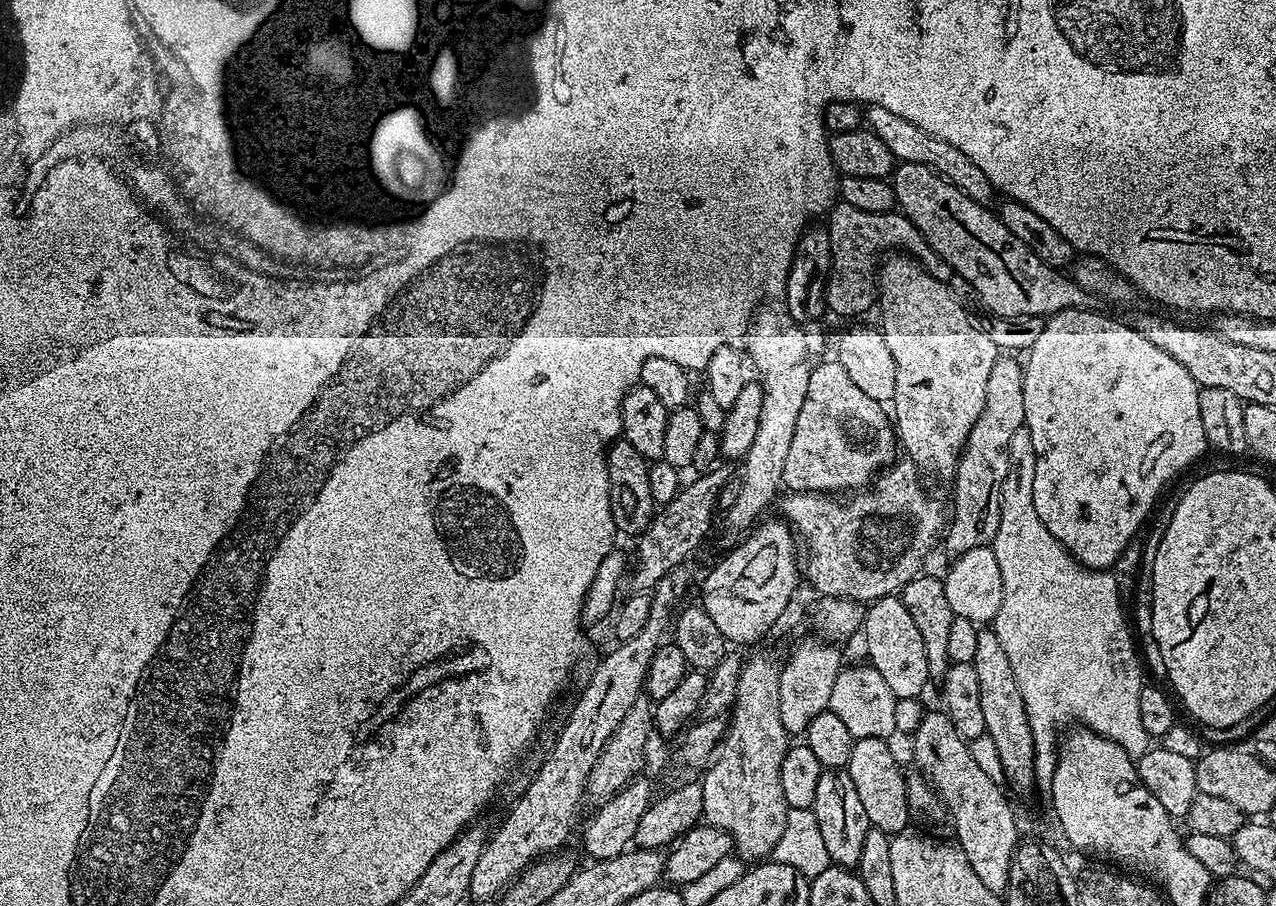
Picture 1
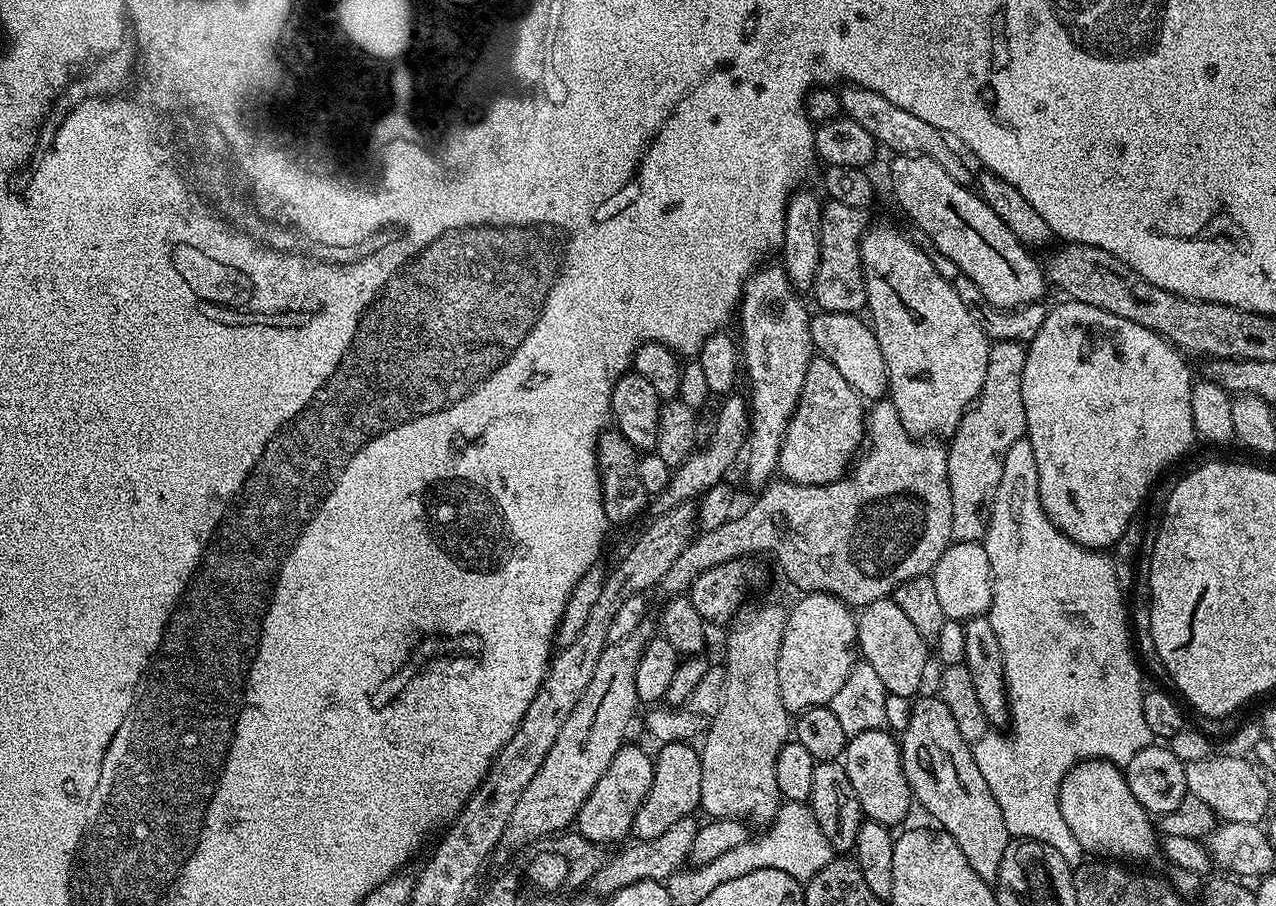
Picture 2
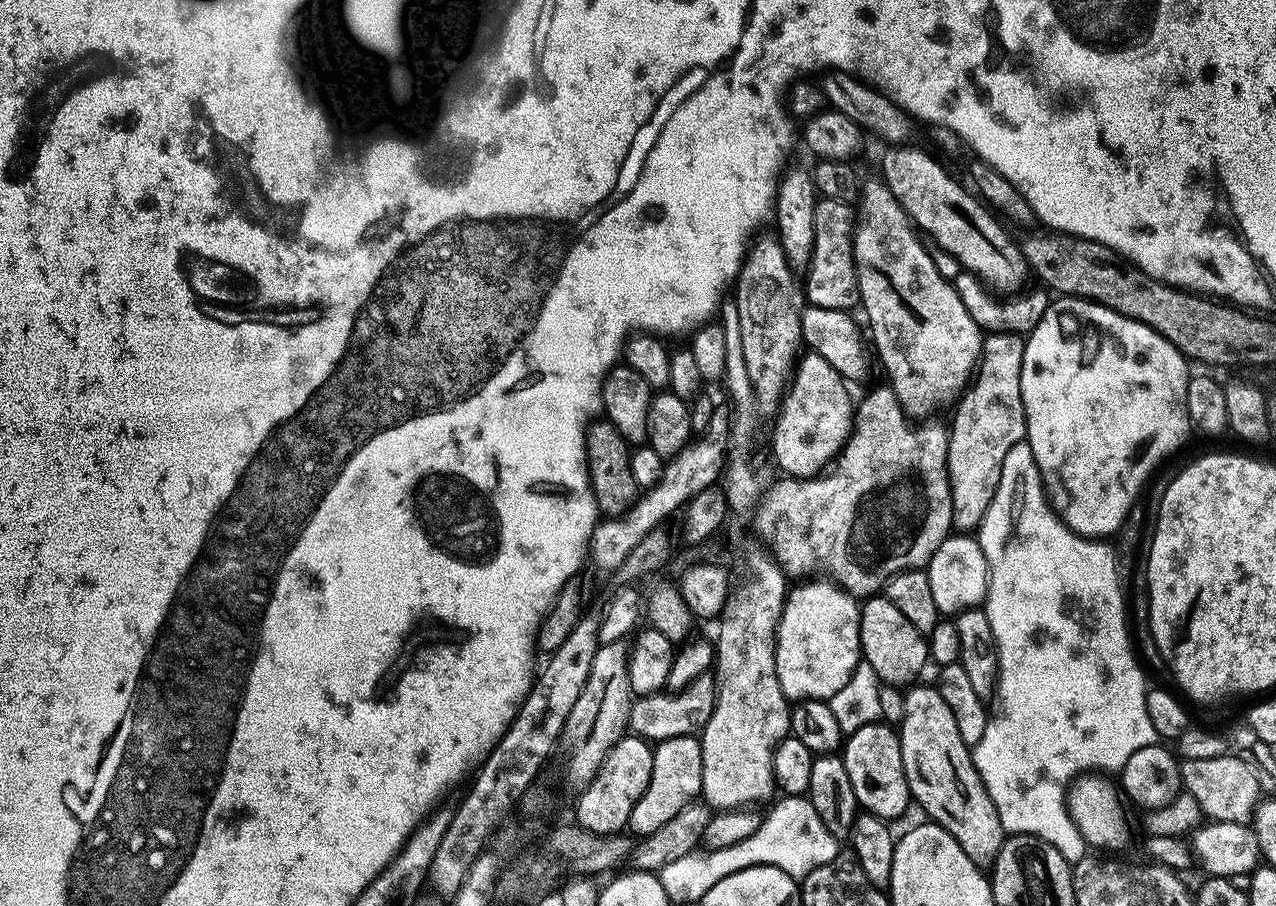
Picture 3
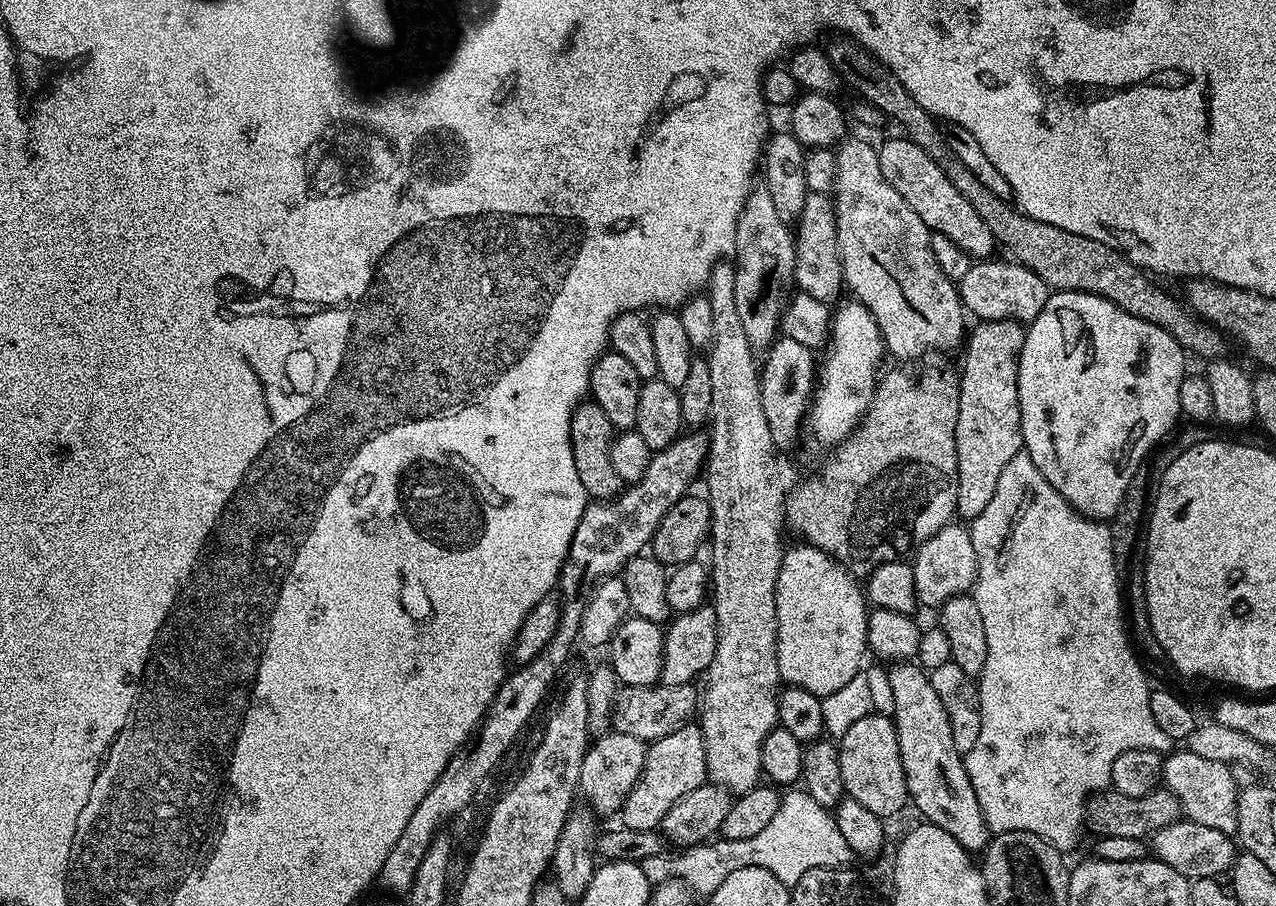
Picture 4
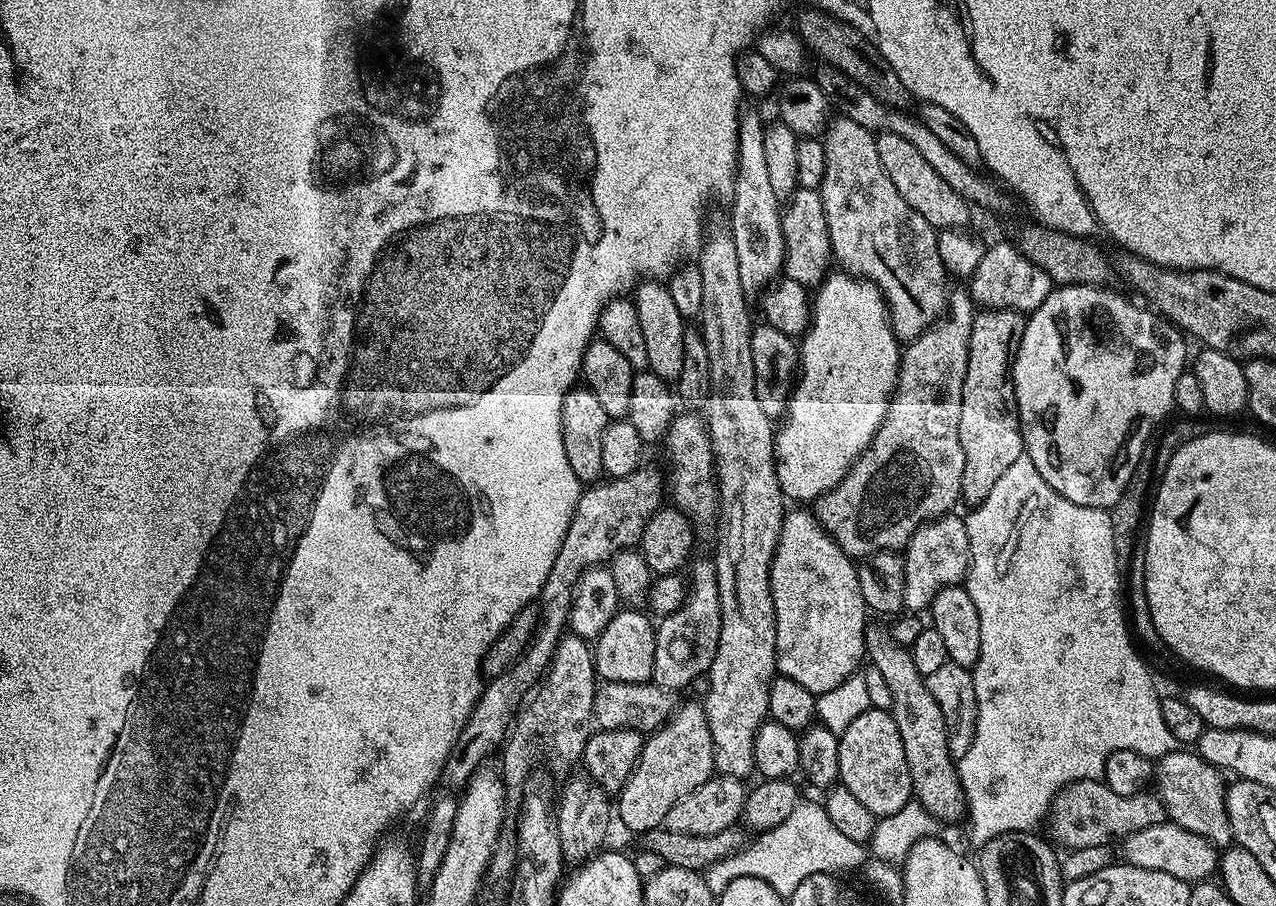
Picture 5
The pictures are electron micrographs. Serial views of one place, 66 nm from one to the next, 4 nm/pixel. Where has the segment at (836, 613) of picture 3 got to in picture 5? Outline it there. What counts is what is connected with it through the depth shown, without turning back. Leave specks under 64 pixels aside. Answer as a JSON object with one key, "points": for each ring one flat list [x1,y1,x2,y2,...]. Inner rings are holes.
{"points":[[789,511,782,522,776,553,770,566,770,590,776,615,776,670,779,675,794,678,817,694,834,690,861,671,866,660,864,629,870,623,868,607,858,586,857,565,836,545,834,538,820,525,811,511]]}

